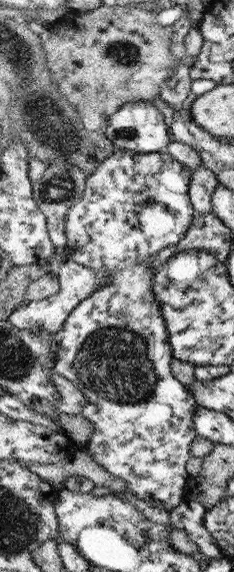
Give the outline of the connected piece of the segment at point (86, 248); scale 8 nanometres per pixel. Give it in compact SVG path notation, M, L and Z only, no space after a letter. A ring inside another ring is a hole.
M127 149L108 157L89 177L84 197L71 209L67 219L68 254L70 259L98 273L109 269L113 278L76 307L64 326L61 351L56 359L56 370L77 383L87 395L89 405L82 415L94 427L86 444L92 459L123 479L138 498L170 514L189 498L186 483L190 475L186 465L195 456L192 446L200 437L195 422L200 405L191 386L178 381L172 373L175 350L155 290L157 270L151 268L151 261L161 251L186 239L198 216L191 196L192 177L191 168L168 150L145 154Z

